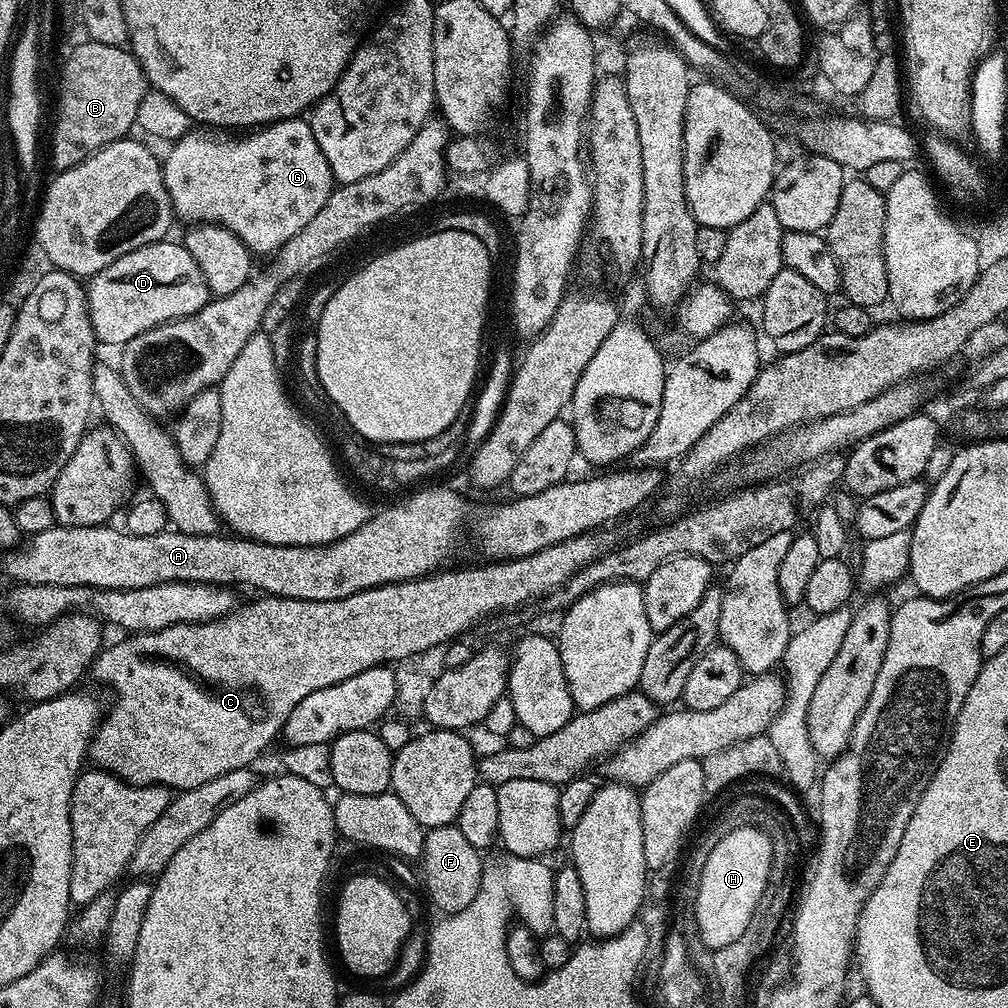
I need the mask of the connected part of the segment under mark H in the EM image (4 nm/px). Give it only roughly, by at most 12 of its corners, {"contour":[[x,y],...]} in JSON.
{"contour":[[755,826],[710,852],[694,907],[708,950],[745,933],[771,878]]}

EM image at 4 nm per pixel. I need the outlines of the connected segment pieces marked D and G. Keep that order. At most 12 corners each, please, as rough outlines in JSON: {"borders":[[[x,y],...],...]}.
{"borders":[[[183,243],[122,254],[87,281],[101,345],[194,314],[210,293]],[[304,118],[237,140],[188,131],[163,157],[175,219],[254,254],[334,187]]]}

